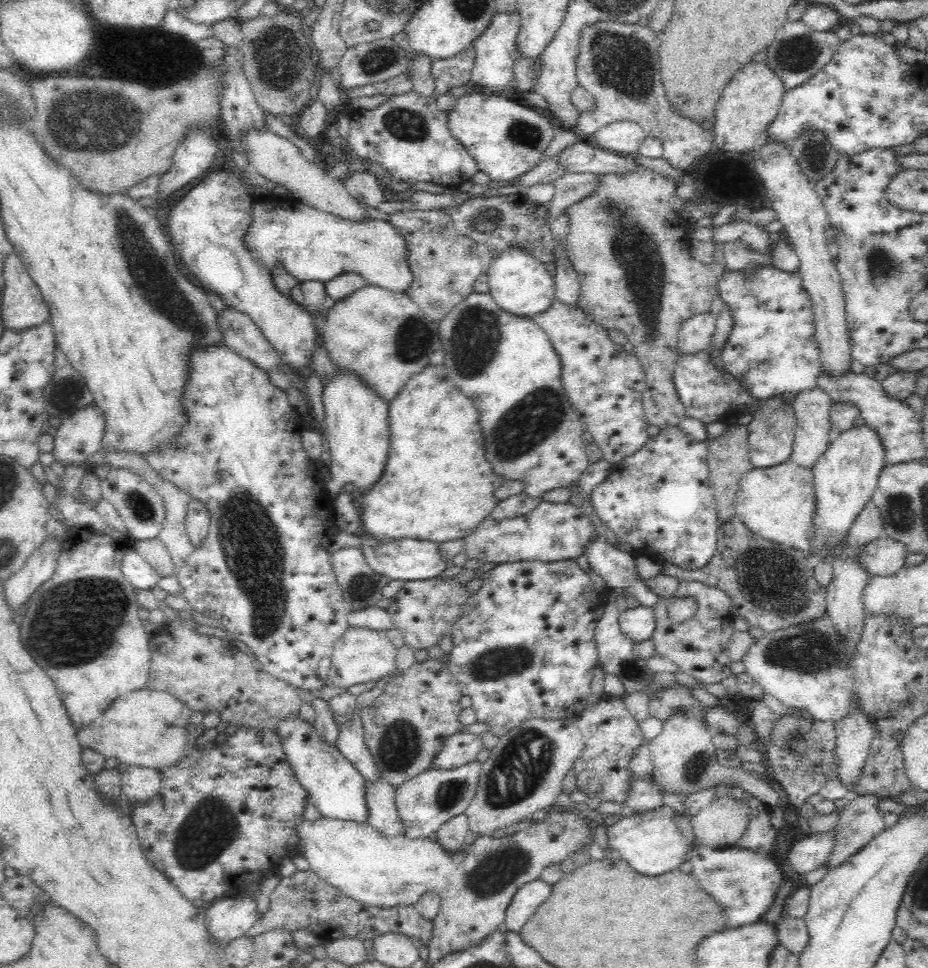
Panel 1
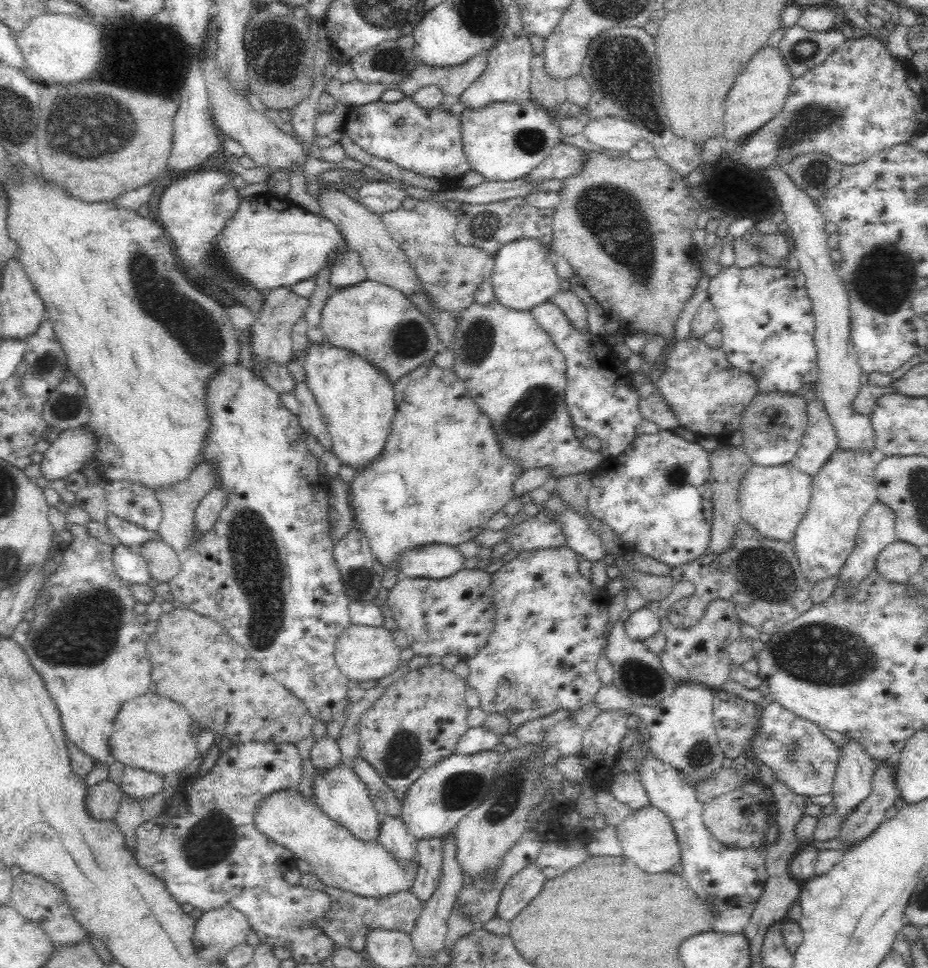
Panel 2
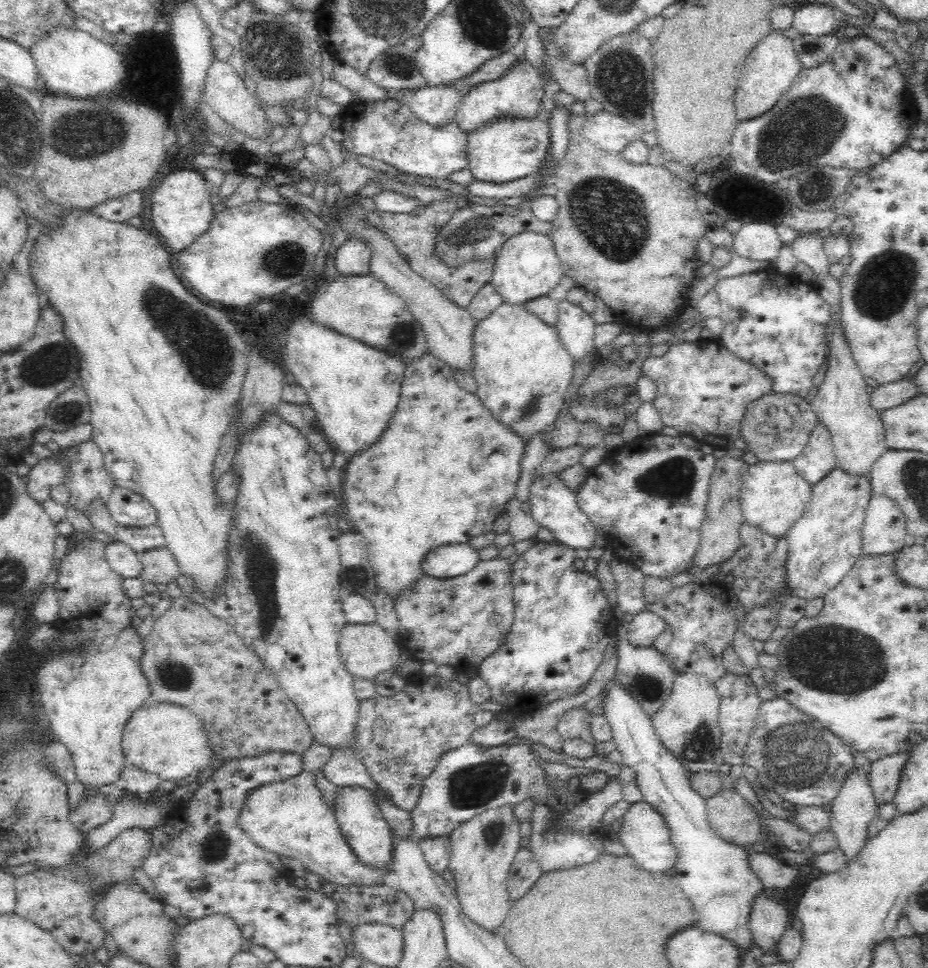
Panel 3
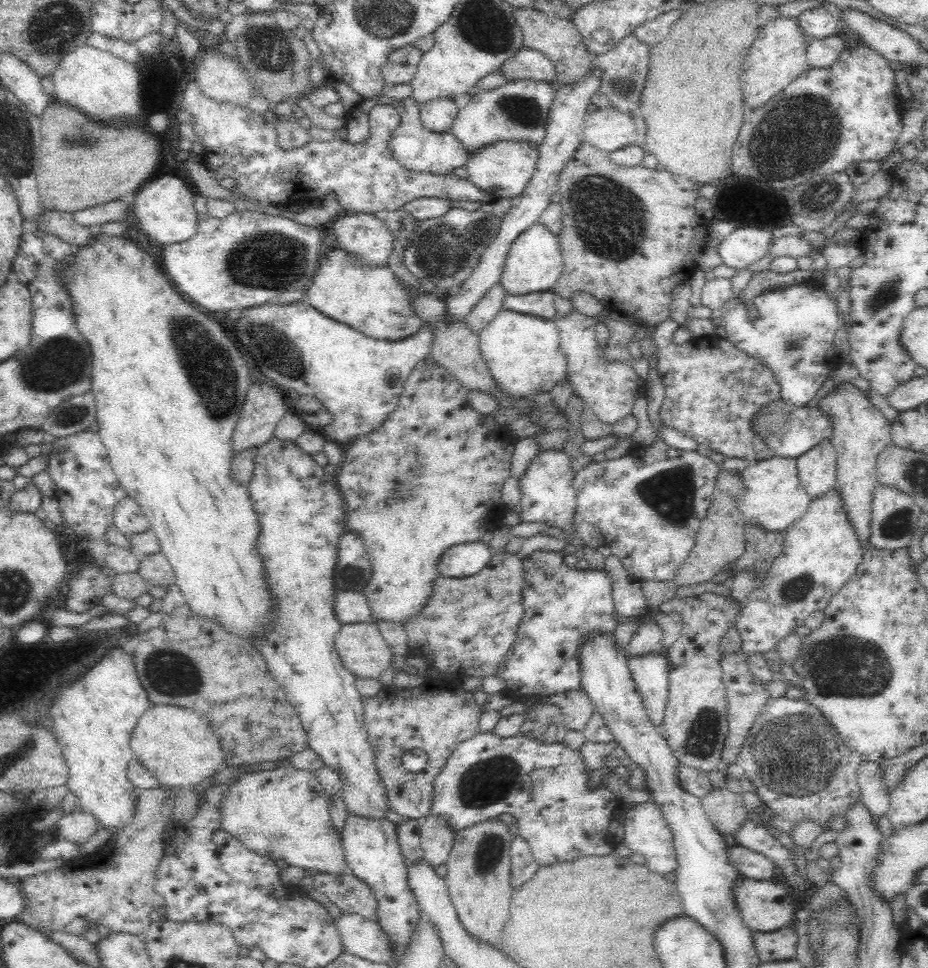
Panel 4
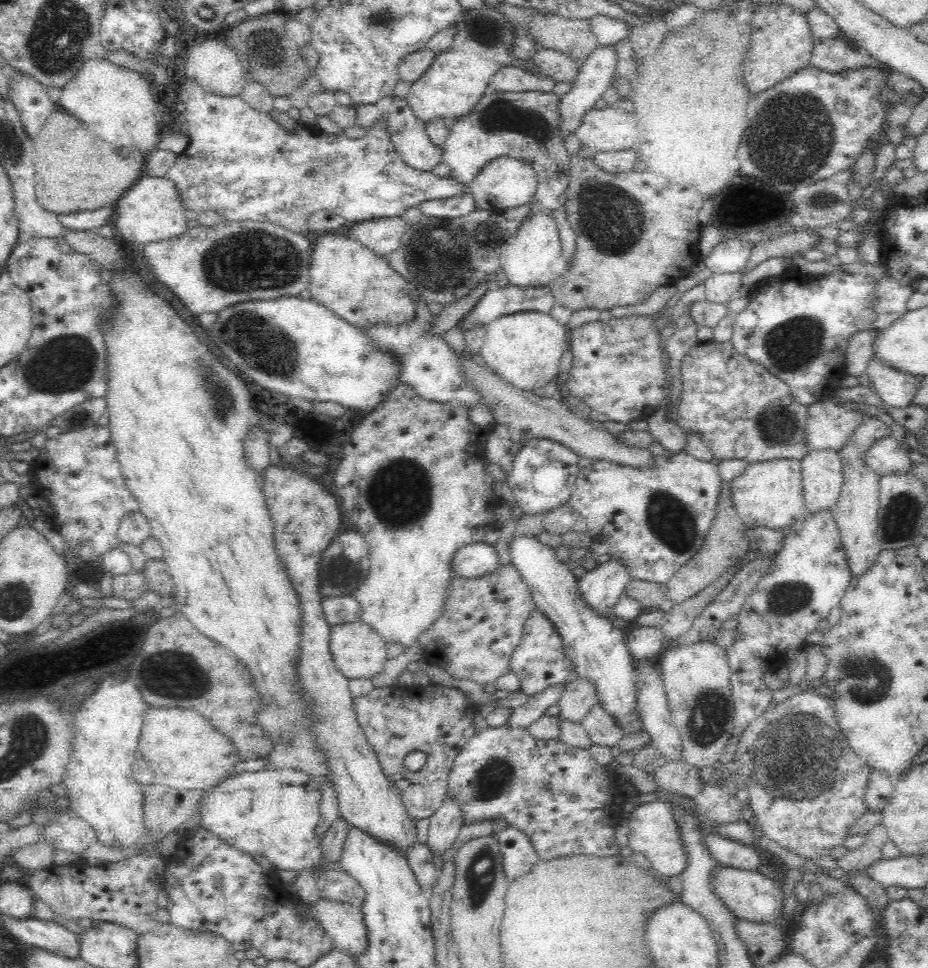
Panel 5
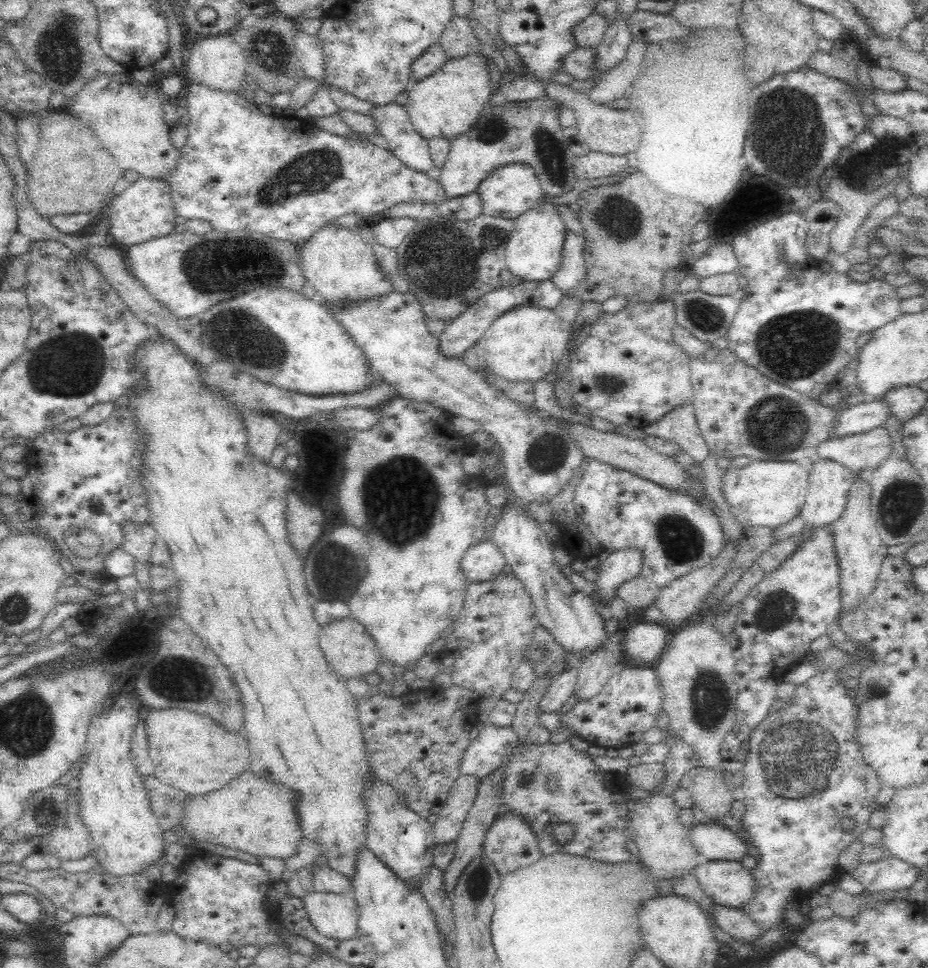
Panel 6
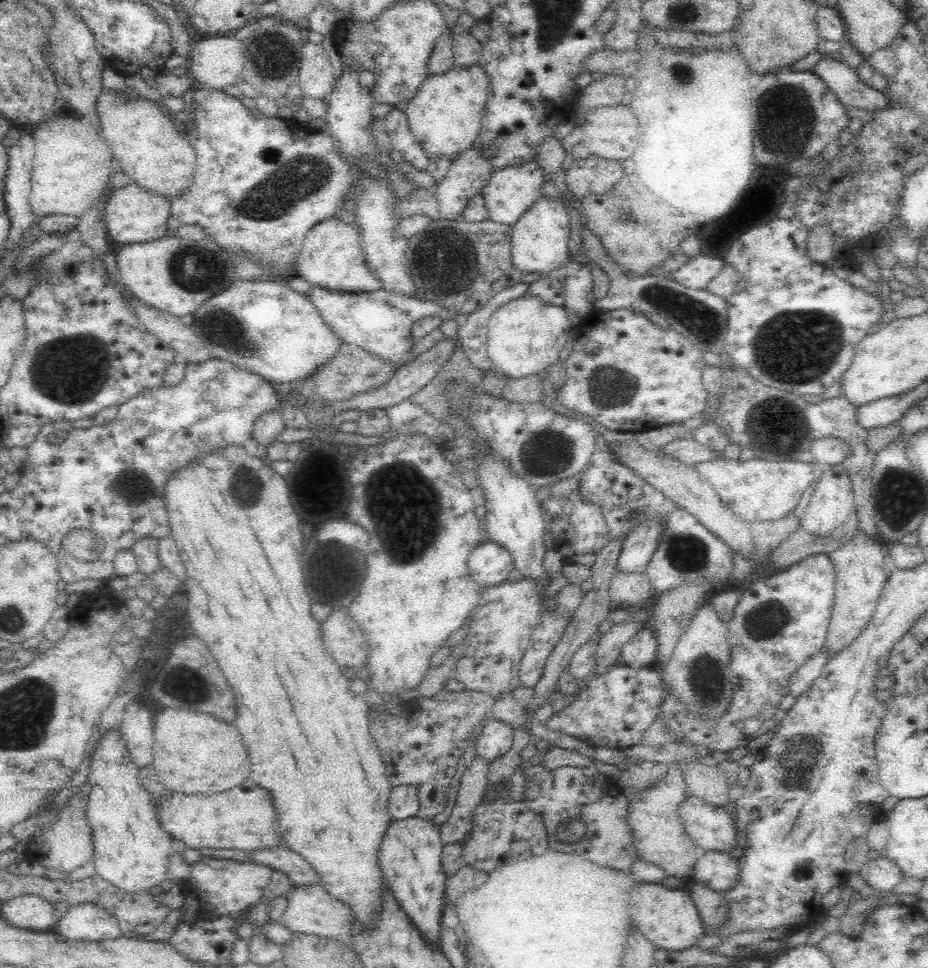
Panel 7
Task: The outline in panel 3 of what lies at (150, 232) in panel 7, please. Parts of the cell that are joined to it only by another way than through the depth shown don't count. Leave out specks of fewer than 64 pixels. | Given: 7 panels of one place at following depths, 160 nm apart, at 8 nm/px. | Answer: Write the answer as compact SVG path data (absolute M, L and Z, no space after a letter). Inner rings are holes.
M192 170L174 172L154 186L154 193L150 198L150 220L158 238L164 240L166 246L170 246L168 248L170 254L180 253L180 250L188 248L190 242L196 240L210 226L214 212L208 192L209 185L205 182L202 174Z

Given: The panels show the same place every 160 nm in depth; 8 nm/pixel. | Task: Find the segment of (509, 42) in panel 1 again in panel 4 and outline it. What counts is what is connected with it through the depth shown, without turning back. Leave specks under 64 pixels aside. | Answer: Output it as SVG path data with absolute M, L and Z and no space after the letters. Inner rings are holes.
M532 79L508 81L500 88L485 90L480 94L472 94L466 106L458 112L451 132L458 139L458 142L462 143L462 147L466 149L468 157L478 149L500 141L528 141L538 149L546 136L546 124L548 124L548 116L554 97L555 90L552 89L552 85L549 82Z

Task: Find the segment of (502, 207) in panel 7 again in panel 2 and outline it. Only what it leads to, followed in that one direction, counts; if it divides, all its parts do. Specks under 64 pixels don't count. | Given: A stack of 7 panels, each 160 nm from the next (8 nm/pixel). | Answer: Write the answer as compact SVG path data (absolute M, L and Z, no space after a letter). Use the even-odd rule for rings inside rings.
M532 101L494 103L478 110L464 110L460 121L463 151L470 168L482 174L486 181L525 177L560 143L560 128L554 124L551 114Z

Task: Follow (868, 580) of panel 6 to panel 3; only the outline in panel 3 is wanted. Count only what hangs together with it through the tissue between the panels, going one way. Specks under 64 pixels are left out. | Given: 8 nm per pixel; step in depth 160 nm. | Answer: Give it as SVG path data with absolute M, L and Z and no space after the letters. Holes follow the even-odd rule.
M836 328L832 337L827 341L827 346L830 346L828 353L828 370L822 384L817 388L818 392L811 401L811 407L817 414L820 424L824 425L830 431L832 446L836 458L836 467L840 468L847 474L859 476L859 478L869 479L873 465L876 463L885 451L888 451L889 446L886 442L886 429L881 419L882 410L874 408L870 404L870 387L858 368L856 361L852 358L852 351L844 338L842 328Z

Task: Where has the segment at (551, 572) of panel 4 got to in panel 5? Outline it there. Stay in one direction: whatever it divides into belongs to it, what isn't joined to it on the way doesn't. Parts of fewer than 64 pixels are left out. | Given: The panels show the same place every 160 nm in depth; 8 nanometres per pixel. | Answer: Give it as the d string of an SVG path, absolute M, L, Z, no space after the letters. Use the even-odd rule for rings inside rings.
M608 558L606 562L597 565L596 570L586 571L580 578L577 578L578 587L582 598L590 608L594 609L602 617L612 618L613 608L618 600L625 595L626 586L632 580L626 563L620 558ZM536 608L531 612L525 624L520 644L512 653L510 668L511 672L520 678L520 691L528 696L552 684L566 684L578 677L576 669L572 668L571 660L563 651L560 635L554 630L554 625Z

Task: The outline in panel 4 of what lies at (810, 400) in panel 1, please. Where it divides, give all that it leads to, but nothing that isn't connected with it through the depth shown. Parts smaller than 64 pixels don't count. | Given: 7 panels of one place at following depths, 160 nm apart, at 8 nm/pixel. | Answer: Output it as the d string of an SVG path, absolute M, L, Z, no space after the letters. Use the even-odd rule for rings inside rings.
M823 440L798 456L797 474L811 500L822 498L826 492L836 489L837 455L833 444Z

